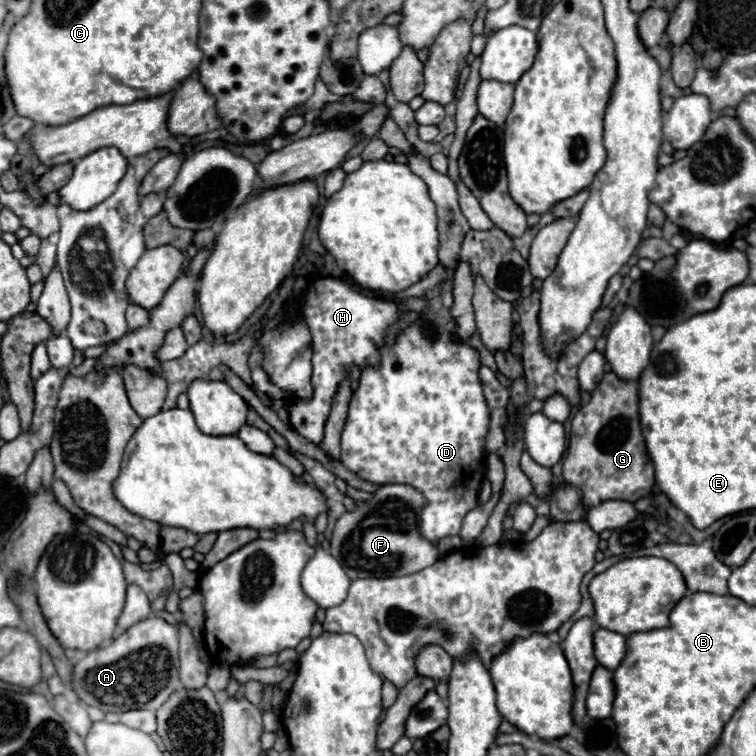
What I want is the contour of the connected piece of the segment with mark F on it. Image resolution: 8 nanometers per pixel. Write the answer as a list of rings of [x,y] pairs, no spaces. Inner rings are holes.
[[[402,484],[380,486],[368,504],[340,516],[332,534],[330,554],[340,562],[350,580],[406,576],[418,572],[440,558],[438,544],[428,542],[428,538],[420,534],[422,508],[424,496],[416,488]]]

